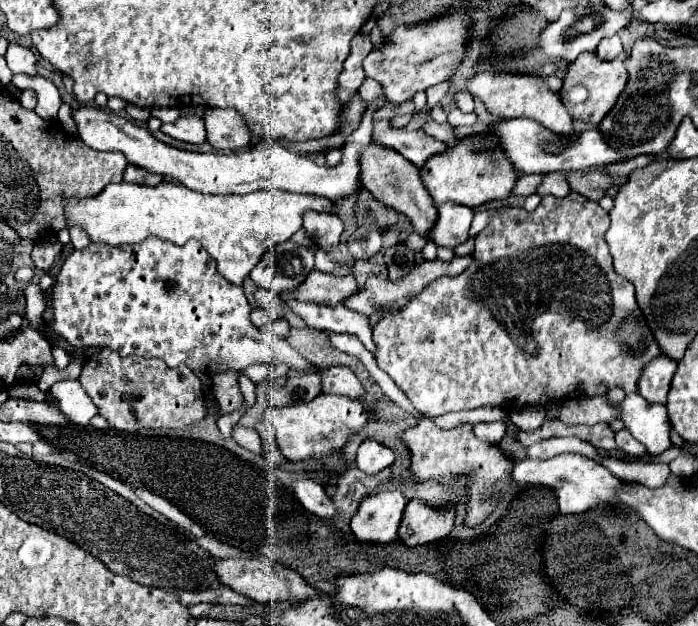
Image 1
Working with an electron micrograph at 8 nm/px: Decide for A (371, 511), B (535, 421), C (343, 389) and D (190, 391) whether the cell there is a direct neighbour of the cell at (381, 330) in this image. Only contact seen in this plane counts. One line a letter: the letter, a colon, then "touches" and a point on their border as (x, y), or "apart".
A: apart
B: touches (528, 406)
C: apart
D: apart

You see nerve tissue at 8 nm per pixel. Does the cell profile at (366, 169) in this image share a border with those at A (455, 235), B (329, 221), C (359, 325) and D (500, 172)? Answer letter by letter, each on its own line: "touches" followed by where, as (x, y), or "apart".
A: touches (433, 224)
B: apart
C: apart
D: touches (426, 189)

